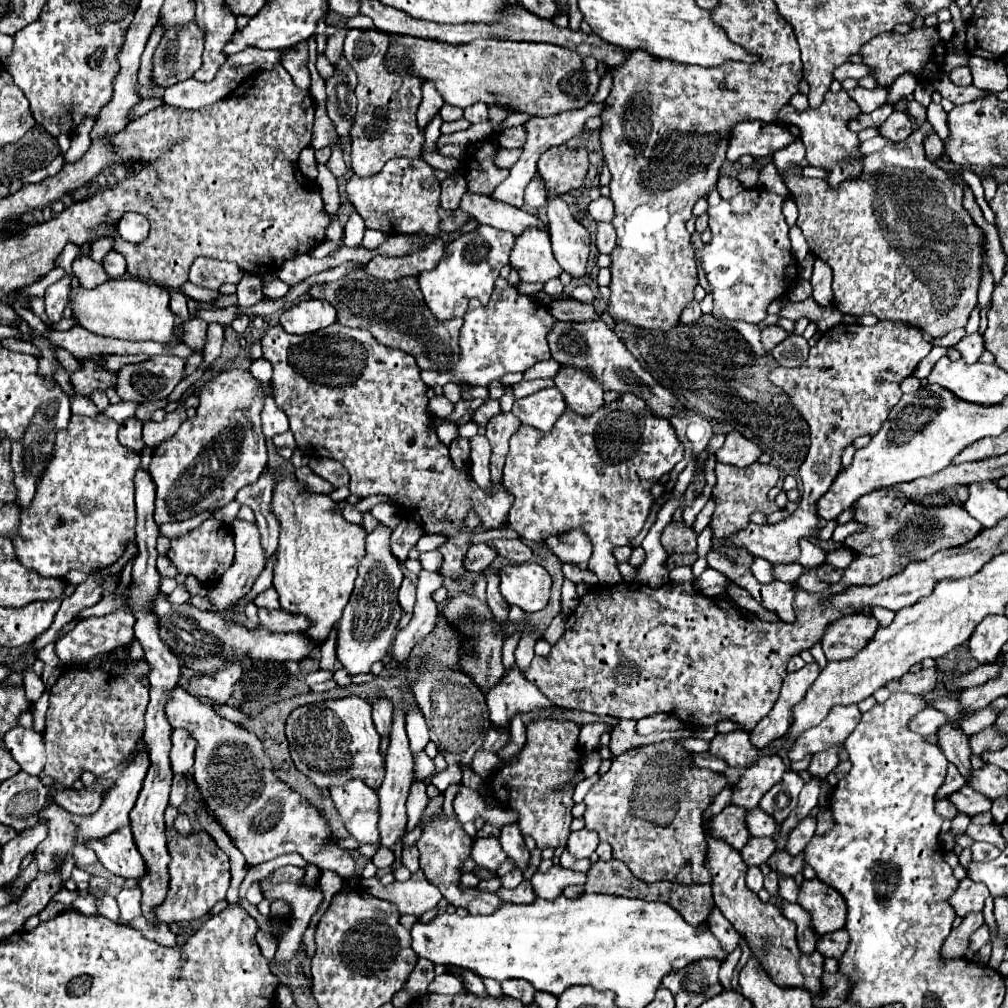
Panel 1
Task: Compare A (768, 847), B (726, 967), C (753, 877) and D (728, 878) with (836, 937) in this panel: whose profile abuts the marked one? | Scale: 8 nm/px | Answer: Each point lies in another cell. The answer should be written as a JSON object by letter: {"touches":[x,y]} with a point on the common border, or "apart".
{"A":"apart","B":"apart","C":"apart","D":{"touches":[819,953]}}

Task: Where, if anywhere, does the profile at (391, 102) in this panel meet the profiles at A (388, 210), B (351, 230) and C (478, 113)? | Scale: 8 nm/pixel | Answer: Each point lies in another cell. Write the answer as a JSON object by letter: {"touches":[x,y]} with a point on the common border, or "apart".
{"A":{"touches":[384,165]},"B":"apart","C":"apart"}

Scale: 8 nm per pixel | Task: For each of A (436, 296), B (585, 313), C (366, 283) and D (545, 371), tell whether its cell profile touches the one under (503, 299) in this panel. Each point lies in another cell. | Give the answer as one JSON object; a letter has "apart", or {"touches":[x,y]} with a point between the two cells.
{"A":{"touches":[479,298]},"B":{"touches":[550,312]},"C":{"touches":[459,352]},"D":{"touches":[536,363]}}

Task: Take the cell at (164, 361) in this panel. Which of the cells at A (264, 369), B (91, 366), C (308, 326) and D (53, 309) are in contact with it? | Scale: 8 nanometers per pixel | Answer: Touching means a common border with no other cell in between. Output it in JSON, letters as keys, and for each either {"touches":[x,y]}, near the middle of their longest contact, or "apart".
{"A":"apart","B":{"touches":[117,381]},"C":"apart","D":"apart"}

